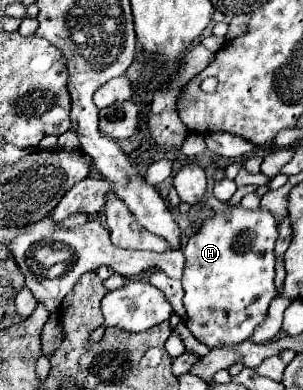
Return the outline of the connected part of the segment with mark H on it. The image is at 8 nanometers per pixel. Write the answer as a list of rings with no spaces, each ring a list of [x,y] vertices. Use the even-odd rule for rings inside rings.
[[[241,205],[231,207],[231,211],[217,213],[207,219],[201,229],[189,239],[183,253],[187,257],[183,271],[183,289],[185,289],[185,309],[189,315],[189,331],[207,347],[223,347],[247,341],[255,327],[267,317],[267,309],[275,293],[275,247],[277,223],[269,211],[255,209],[245,211]]]

